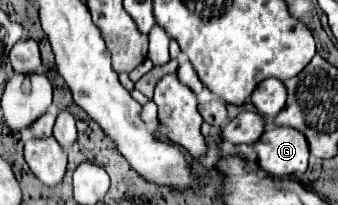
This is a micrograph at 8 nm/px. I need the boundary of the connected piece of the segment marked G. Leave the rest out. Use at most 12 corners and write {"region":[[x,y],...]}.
{"region":[[292,127],[264,131],[254,143],[272,177],[308,167],[308,141]]}

